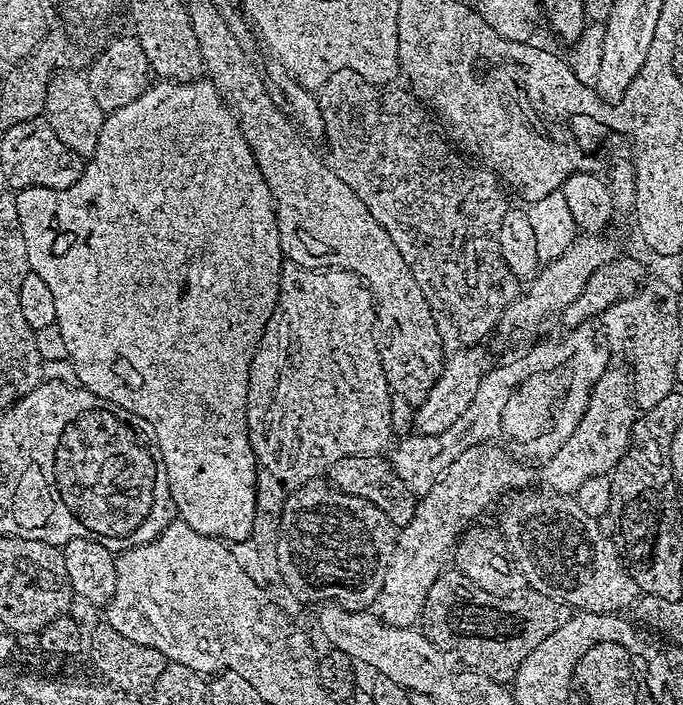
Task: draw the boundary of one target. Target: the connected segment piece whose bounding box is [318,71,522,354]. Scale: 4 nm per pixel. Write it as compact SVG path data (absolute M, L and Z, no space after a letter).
M353 72L330 74L328 81L318 90L324 123L322 140L328 143L326 160L332 172L338 174L338 178L358 194L358 198L362 198L378 226L390 234L390 242L398 246L398 254L402 254L406 266L410 266L418 290L422 290L426 302L430 302L445 353L465 352L497 331L502 314L522 292L521 281L503 261L499 249L499 230L503 216L510 209L510 202L504 197L505 189L493 172L465 159L437 131L425 105L411 91L388 90Z

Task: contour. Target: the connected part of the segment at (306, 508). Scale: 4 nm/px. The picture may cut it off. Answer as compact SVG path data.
M309 482L299 485L295 490L287 493L284 502L284 513L280 519L280 533L278 534L278 570L280 571L280 584L288 587L288 592L296 600L301 600L304 604L323 605L325 602L336 604L339 608L345 608L350 612L363 612L371 609L377 598L380 597L382 590L382 582L386 582L386 570L392 561L392 555L396 549L396 537L398 529L395 524L390 522L390 518L386 518L386 514L382 514L382 510L378 510L378 506L374 506L370 502L366 502L366 498L354 498L352 494L346 494L342 490L333 488L328 482Z

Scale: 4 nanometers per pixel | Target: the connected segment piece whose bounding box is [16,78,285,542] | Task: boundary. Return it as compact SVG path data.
M197 78L191 82L156 82L153 83L130 106L122 106L118 110L107 113L104 117L102 134L98 134L98 150L94 150L92 156L87 157L82 178L74 182L66 190L46 190L45 188L22 188L16 192L16 205L18 206L18 222L22 226L22 234L26 238L26 254L28 266L31 272L42 278L50 291L54 294L55 309L57 310L56 325L62 332L62 339L66 342L69 351L68 359L74 366L74 374L80 379L79 387L98 394L98 398L106 398L106 402L114 402L114 406L122 406L122 410L130 410L130 414L138 414L145 424L152 427L152 433L156 436L156 442L160 445L162 462L166 466L166 478L170 482L170 494L176 507L176 516L190 526L190 530L198 530L198 534L213 536L216 540L233 542L232 540L247 541L252 535L254 518L256 517L256 473L258 465L256 455L250 446L248 437L248 423L246 422L246 398L248 397L248 379L250 378L250 362L256 353L256 347L260 344L262 334L274 314L274 306L278 302L278 286L280 285L280 265L285 263L284 253L280 251L280 235L278 234L278 222L276 221L276 208L272 205L270 186L266 186L266 178L262 178L262 170L254 162L254 154L250 146L246 146L246 138L242 138L242 130L238 130L238 122L231 110L224 105L224 100L218 94L218 90L207 79Z

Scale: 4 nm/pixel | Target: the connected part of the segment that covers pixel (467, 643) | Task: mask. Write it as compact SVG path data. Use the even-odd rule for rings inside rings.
M445 570L430 586L430 594L426 598L422 617L422 631L430 643L438 646L438 650L462 661L467 668L474 669L478 674L508 686L515 681L526 658L530 658L530 654L534 654L534 650L538 650L542 642L551 639L554 630L561 628L565 619L565 605L558 603L557 600L535 594L514 596L486 594L486 590L474 586L474 582L470 582L458 570Z

